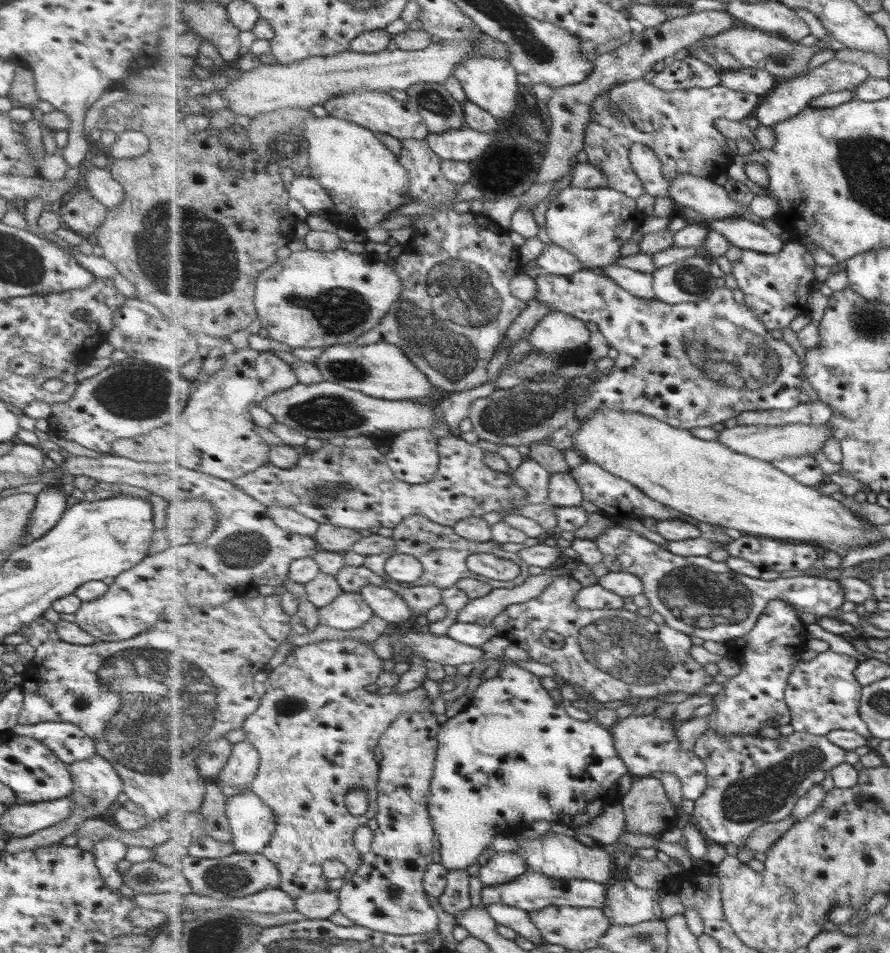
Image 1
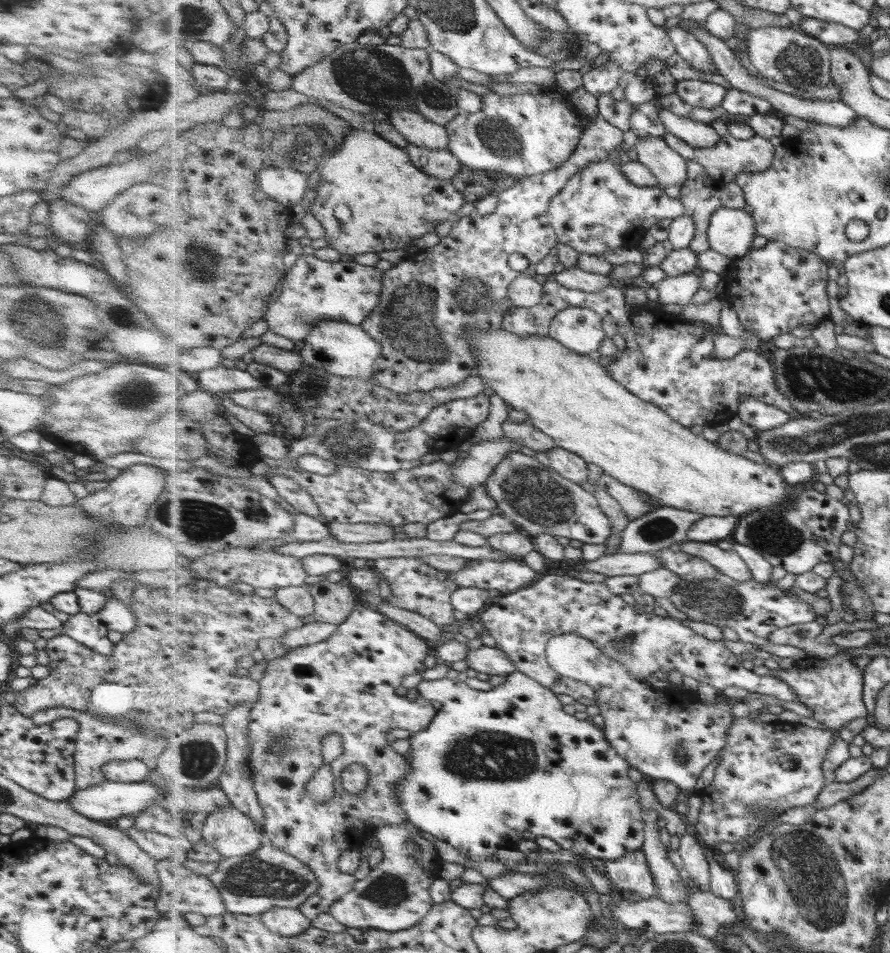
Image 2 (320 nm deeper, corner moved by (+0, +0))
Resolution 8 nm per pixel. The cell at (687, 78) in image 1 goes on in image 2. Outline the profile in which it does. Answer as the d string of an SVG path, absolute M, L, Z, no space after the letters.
M683 80L676 84L676 94L689 105L699 108L722 106L727 96L727 88L701 80Z

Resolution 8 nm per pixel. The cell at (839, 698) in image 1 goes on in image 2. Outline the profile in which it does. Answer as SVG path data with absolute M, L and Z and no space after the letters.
M837 653L828 659L805 656L796 663L783 664L777 677L794 688L799 702L813 711L815 720L831 730L838 729L870 714L864 703L864 672L857 667L856 657L848 653Z

